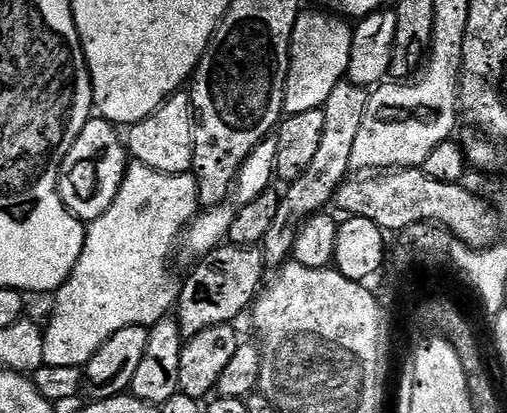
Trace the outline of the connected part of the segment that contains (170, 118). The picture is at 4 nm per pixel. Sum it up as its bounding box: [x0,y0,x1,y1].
[125,94,195,174]

